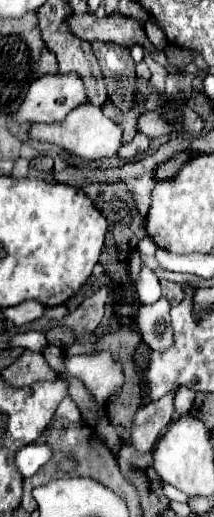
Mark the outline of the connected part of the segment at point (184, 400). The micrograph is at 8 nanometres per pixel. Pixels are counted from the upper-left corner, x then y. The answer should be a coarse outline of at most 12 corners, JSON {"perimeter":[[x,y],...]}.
{"perimeter":[[178,388],[174,400],[178,414],[192,408],[192,388]]}

